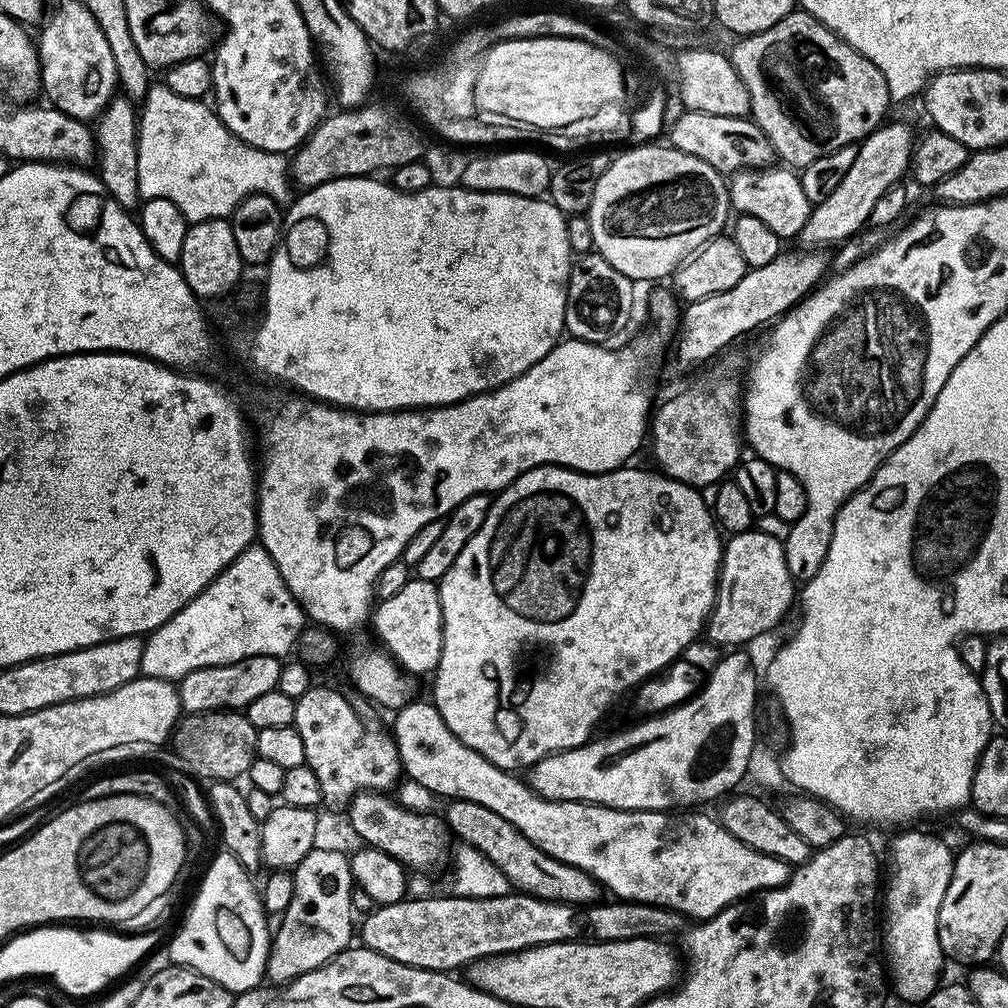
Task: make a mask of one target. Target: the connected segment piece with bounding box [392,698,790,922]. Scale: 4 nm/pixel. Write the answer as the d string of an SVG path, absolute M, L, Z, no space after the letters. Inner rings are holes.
M420 698L408 703L406 707L399 709L396 713L394 722L394 730L392 734L396 742L396 748L399 750L400 763L405 775L419 785L426 787L428 792L431 792L435 797L443 799L455 799L464 801L476 801L482 806L486 806L488 810L506 818L506 822L510 822L510 826L514 826L522 835L527 838L534 846L538 846L538 850L545 852L550 858L554 858L563 864L569 864L575 868L580 868L587 872L589 876L593 876L597 884L608 888L613 892L613 897L619 898L624 902L633 904L657 904L663 908L672 908L675 912L681 912L684 917L691 918L693 921L709 920L714 914L718 914L723 908L729 908L731 904L737 903L747 897L757 895L767 889L777 888L788 881L790 875L790 866L786 862L782 862L778 858L770 858L770 854L762 854L758 850L750 850L750 846L746 846L742 842L738 842L738 838L734 838L734 834L730 834L724 827L721 826L719 819L708 816L703 816L703 811L700 810L684 810L677 814L672 810L662 812L635 812L634 810L626 810L625 808L605 808L602 804L585 804L579 800L548 800L544 796L539 796L534 789L527 783L524 784L519 780L519 775L513 774L511 771L502 769L496 764L490 762L485 756L478 754L472 747L466 746L457 736L446 726L445 720L441 718L440 711L431 701L422 702Z

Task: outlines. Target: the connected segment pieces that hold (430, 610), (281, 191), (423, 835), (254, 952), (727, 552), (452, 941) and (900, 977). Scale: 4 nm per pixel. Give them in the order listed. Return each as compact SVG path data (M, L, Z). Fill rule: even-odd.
M409 578L406 586L394 594L394 598L386 598L375 605L370 616L370 628L376 631L376 636L381 640L383 651L387 652L403 671L409 674L416 672L435 673L442 658L442 642L444 641L444 623L442 622L442 602L440 589L435 580L418 580Z
M162 82L149 87L138 112L138 190L144 200L170 198L178 210L182 210L189 222L197 224L203 220L231 217L234 209L250 194L266 194L277 202L289 199L290 164L279 152L258 150L242 142L220 121L203 99L191 100L174 94Z
M360 792L348 803L346 817L353 834L367 847L390 854L409 870L447 865L450 860L450 829L447 823L441 817L439 820L431 816L431 811L406 808L388 796L391 795L384 792Z
M220 856L220 860L216 860L216 868L206 868L203 875L204 881L184 916L184 925L177 930L176 937L174 932L167 941L168 952L172 955L171 963L181 968L193 968L198 974L206 974L206 978L214 978L214 982L226 986L226 990L234 994L261 987L268 967L270 928L268 932L269 917L261 893L257 886L252 885L253 877L244 871L237 860L228 860L228 856Z
M756 531L729 535L722 548L716 601L708 616L706 636L724 650L748 646L744 644L778 627L784 615L794 608L798 596L797 581L792 579L790 566L786 566L785 541L768 532Z
M509 892L498 898L445 894L412 899L381 904L367 913L363 917L364 925L361 928L359 925L358 936L364 939L361 940L363 947L378 950L378 954L386 954L386 958L394 958L394 962L435 972L455 973L475 960L485 960L487 956L581 939L576 924L572 924L572 916L576 916L576 920L580 920L580 916L584 916L584 920L592 916L592 906L581 908L521 892Z
M904 830L901 836L896 836L892 840L892 873L887 873L886 887L882 892L882 948L888 951L888 960L886 956L886 968L890 973L890 988L897 992L906 1003L912 1004L912 1006L919 1006L926 998L930 998L930 994L934 994L934 990L940 987L942 983L942 977L940 977L940 967L946 964L946 957L944 951L940 949L940 943L938 942L938 910L942 906L942 898L946 894L946 886L950 882L952 877L952 862L954 859L953 849L948 849L942 841L936 836L931 836L928 832L908 832L912 830Z

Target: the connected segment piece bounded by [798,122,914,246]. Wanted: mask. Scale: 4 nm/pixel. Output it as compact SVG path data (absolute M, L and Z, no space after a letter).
M891 122L881 124L859 141L857 157L851 163L850 170L830 195L813 207L806 226L800 231L799 243L804 243L804 246L836 246L861 231L868 224L874 202L882 198L887 188L905 179L903 176L909 171L913 147L914 132L904 124Z

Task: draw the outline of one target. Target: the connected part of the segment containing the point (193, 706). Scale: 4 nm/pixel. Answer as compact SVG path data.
M251 656L233 664L206 666L186 674L178 681L180 706L185 713L244 710L254 698L276 688L281 661L274 656Z

